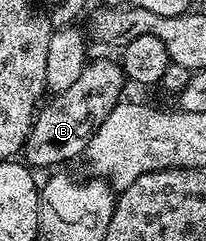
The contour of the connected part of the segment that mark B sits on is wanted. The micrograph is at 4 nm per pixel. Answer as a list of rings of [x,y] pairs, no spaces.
[[[104,58],[97,62],[89,61],[82,68],[82,76],[78,76],[72,87],[66,88],[66,92],[49,97],[39,107],[32,128],[28,131],[27,161],[33,167],[56,166],[59,162],[68,162],[71,158],[78,157],[79,154],[81,157],[98,132],[102,120],[106,120],[106,116],[110,116],[112,109],[122,101],[123,94],[120,93],[124,86],[126,87],[126,79],[119,61],[107,62]]]

